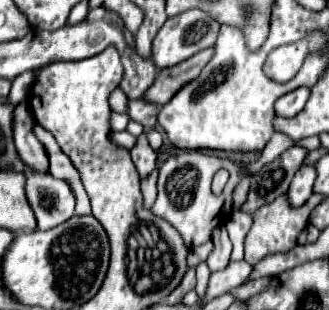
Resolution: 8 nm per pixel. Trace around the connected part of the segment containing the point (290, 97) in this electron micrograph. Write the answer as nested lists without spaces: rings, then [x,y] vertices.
[[[296,88],[296,90],[284,94],[282,98],[276,100],[276,106],[274,106],[276,116],[284,116],[284,118],[296,116],[304,108],[308,98],[310,98],[310,88]]]

